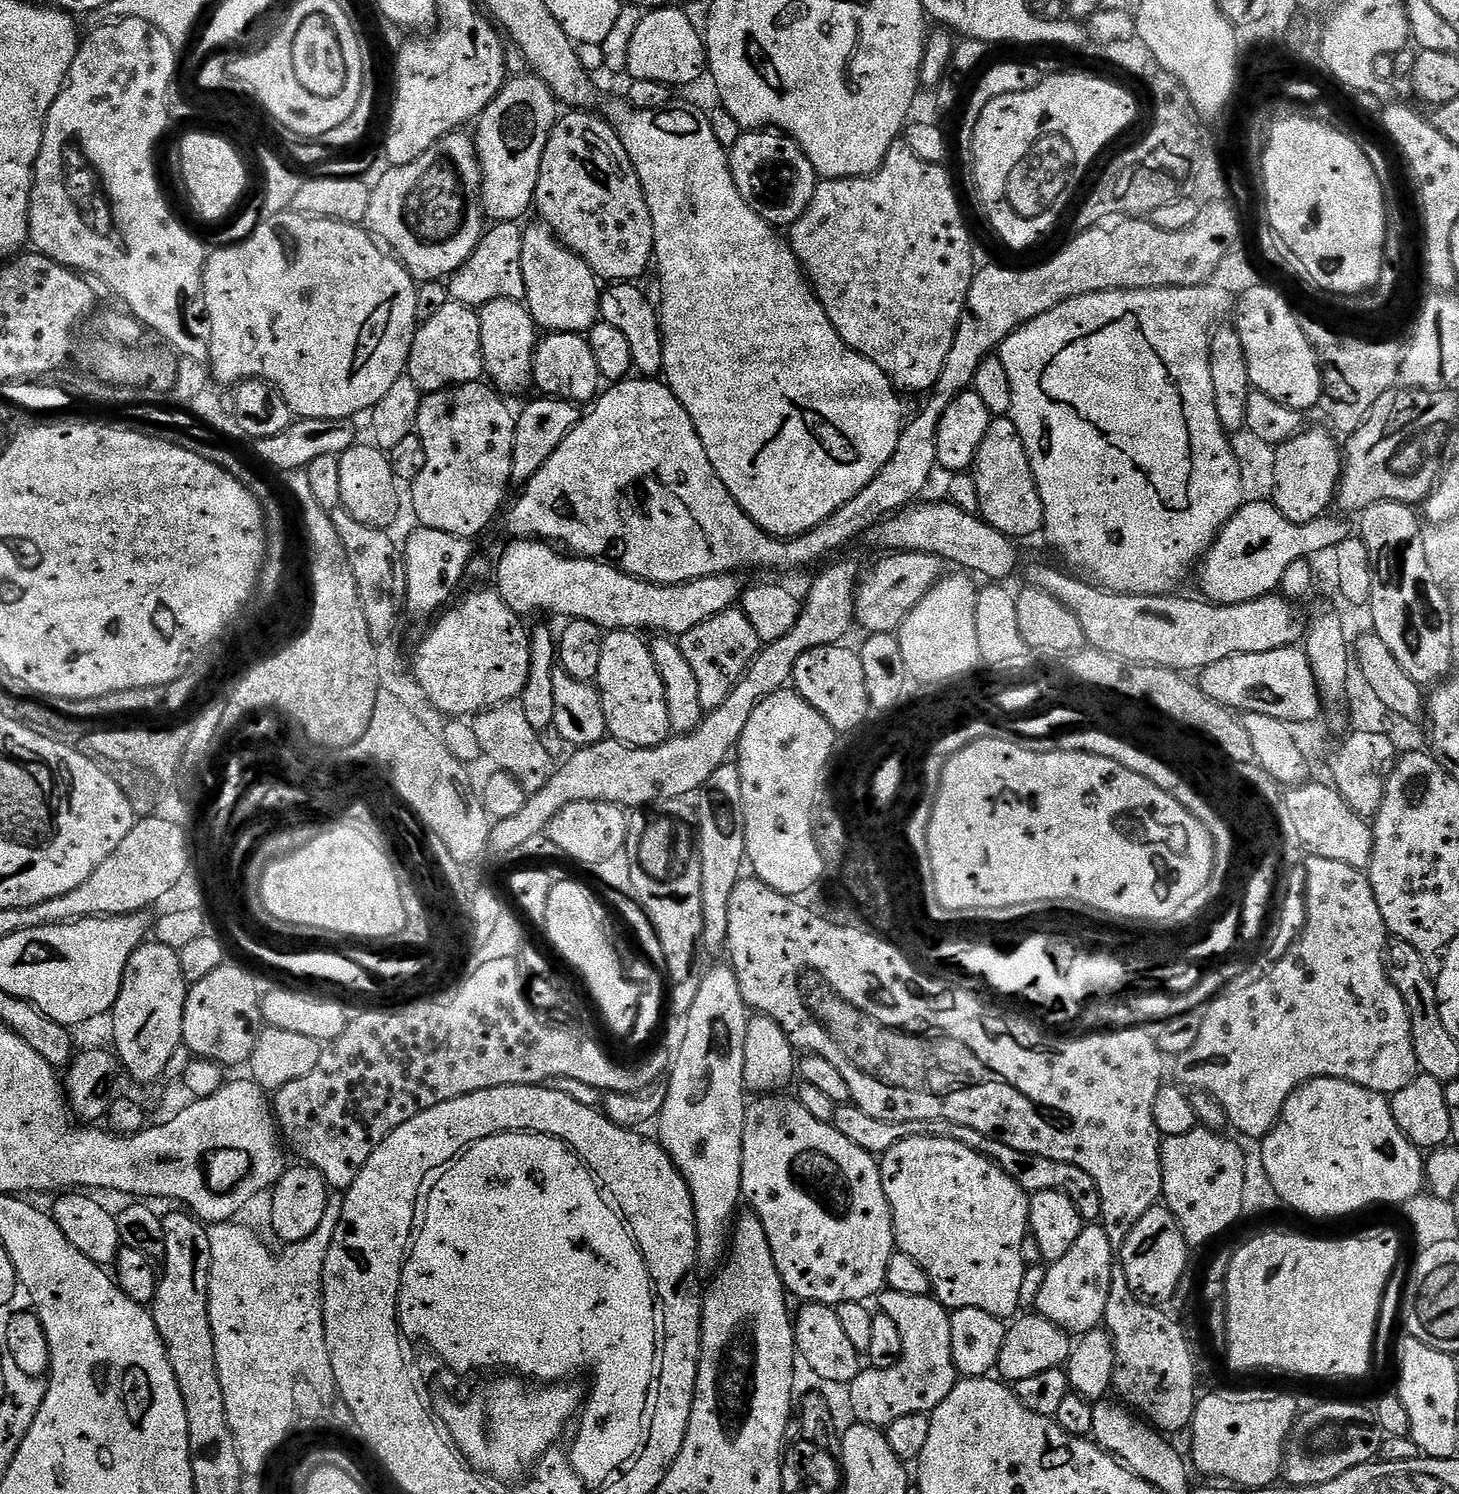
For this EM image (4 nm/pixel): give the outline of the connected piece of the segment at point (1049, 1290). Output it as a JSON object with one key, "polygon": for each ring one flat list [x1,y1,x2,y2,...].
{"polygon":[[1089,1223,1082,1234,1078,1234,1078,1242,1074,1242,1066,1258,1047,1265,1046,1282,1042,1282,1035,1311,1069,1334,1083,1334,1101,1327,1106,1298,1110,1294,1113,1263,1114,1246,1106,1230,1099,1223]]}

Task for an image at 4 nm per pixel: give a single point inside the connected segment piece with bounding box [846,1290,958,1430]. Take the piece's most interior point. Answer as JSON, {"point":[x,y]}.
{"point":[925,1373]}

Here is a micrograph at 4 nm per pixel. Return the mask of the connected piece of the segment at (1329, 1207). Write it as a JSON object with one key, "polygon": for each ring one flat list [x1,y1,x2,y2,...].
{"polygon":[[1318,1078,1296,1088,1286,1102,1276,1125,1259,1145,1258,1155,1264,1163,1264,1174,1281,1201,1308,1218,1319,1213,1352,1214,1354,1208,1368,1201,1390,1202,1402,1206,1421,1195,1426,1188,1426,1160,1421,1149,1413,1146,1398,1130,1392,1105,1383,1092,1366,1090,1352,1080]]}

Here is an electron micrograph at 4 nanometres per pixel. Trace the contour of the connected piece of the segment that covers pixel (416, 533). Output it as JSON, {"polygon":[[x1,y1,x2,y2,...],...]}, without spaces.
{"polygon":[[417,525,402,546,402,557,406,571,406,593,404,606,416,620,435,617,449,602,454,590,459,586,471,559,477,555,476,542,446,531,433,530]]}

